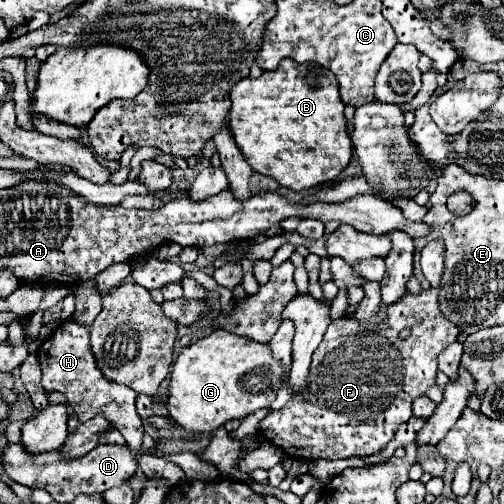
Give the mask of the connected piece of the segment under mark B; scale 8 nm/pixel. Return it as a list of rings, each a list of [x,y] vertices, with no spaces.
[[[284,59],[276,71],[264,71],[258,79],[242,79],[228,91],[228,95],[232,101],[226,119],[228,129],[244,159],[256,173],[268,175],[292,191],[304,191],[334,179],[350,163],[352,143],[346,133],[344,103],[338,93],[336,77],[328,69],[316,63],[300,65],[292,59]]]

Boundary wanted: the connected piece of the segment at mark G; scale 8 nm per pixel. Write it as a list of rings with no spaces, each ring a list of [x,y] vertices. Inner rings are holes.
[[[214,329],[208,337],[186,345],[170,373],[168,413],[186,431],[210,433],[226,421],[244,419],[256,409],[268,407],[282,387],[284,367],[272,357],[268,345],[254,339]]]

